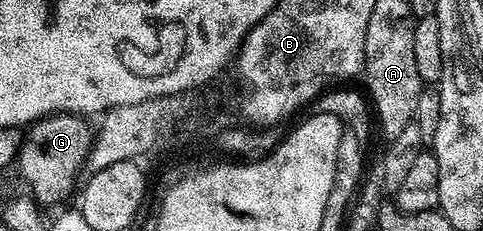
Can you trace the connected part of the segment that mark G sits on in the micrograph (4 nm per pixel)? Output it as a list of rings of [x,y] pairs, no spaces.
[[[49,114],[47,118],[39,118],[25,131],[16,171],[26,181],[26,186],[30,189],[27,190],[29,197],[39,207],[61,207],[61,202],[73,192],[74,185],[75,190],[79,185],[86,159],[90,156],[90,147],[94,145],[95,131],[86,122],[89,121],[80,114]]]

